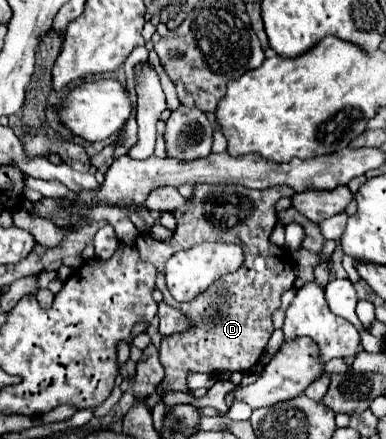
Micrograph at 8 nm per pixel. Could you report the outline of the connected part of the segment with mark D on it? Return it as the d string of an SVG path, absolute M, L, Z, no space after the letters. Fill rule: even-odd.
M198 184L194 186L192 196L186 200L184 206L180 206L178 210L174 210L174 218L178 220L178 228L172 236L172 240L166 242L158 242L154 240L150 234L138 234L136 238L136 246L140 252L140 258L152 262L158 270L158 280L156 280L156 288L164 294L164 302L180 308L184 314L188 314L188 318L194 322L194 326L188 332L182 334L174 334L170 338L162 338L160 344L160 362L166 370L164 380L156 386L158 396L162 398L166 392L170 390L178 390L178 392L190 392L186 378L192 372L206 372L206 374L216 374L216 372L246 372L250 370L258 358L264 352L266 342L272 336L272 312L280 306L280 296L290 290L294 286L296 274L294 274L294 258L288 250L278 248L276 244L270 242L270 232L276 226L276 212L274 212L274 204L284 198L284 196L292 196L294 190L290 190L290 186L272 186L266 190L250 190L246 186L236 186L236 184ZM200 242L234 242L240 248L244 248L246 260L242 264L240 270L236 270L234 274L224 276L222 280L218 280L212 288L208 288L200 300L194 302L186 302L180 304L172 298L172 294L166 290L166 282L164 276L164 267L166 260L170 256L174 256L178 250L184 248L192 248L194 244Z

